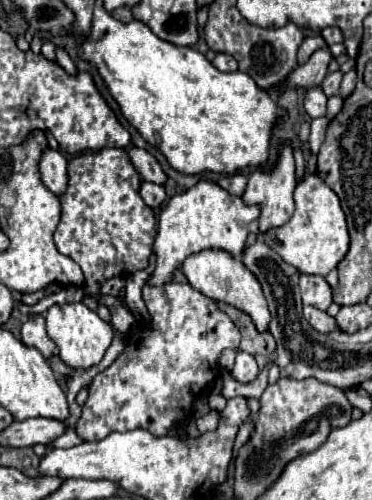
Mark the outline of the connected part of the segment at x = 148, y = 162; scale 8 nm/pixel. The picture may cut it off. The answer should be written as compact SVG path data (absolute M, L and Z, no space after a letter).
M129 147L127 149L127 155L133 163L133 167L137 169L137 173L141 175L143 181L153 181L153 183L165 183L165 173L161 169L161 165L157 163L157 159L147 153L145 149L139 149L139 147Z

